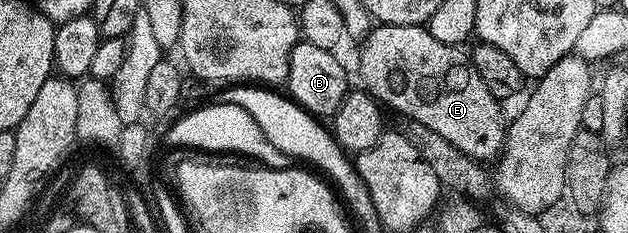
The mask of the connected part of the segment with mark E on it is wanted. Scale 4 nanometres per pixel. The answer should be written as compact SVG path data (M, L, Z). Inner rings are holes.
M379 24L372 27L359 52L359 72L363 75L366 91L388 109L396 108L399 116L408 116L441 134L471 159L478 162L498 161L507 141L508 117L503 117L504 105L481 82L481 74L471 65L471 57L462 47L433 38L430 27L422 24Z

